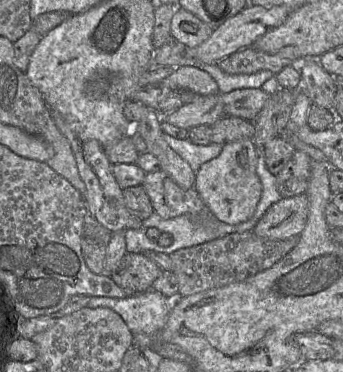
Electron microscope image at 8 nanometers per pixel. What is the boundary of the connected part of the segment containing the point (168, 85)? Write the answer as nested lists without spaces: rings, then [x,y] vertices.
[[[194,66],[173,68],[159,86],[165,90],[192,92],[198,95],[216,95],[219,89],[216,81],[207,72]]]

